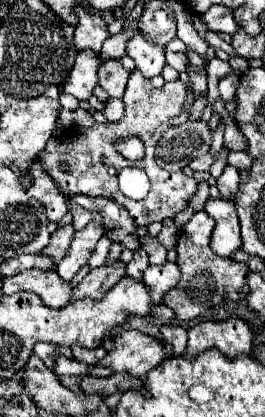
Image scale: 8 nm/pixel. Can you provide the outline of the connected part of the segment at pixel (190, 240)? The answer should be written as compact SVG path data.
M200 211L186 223L186 227L178 237L176 265L180 267L180 281L176 283L176 287L172 287L162 295L162 305L170 307L176 319L180 321L202 317L208 309L226 301L240 301L248 293L248 285L246 285L248 265L236 263L232 259L216 257L216 253L212 253L210 249L212 229L214 229L214 219L208 217L204 211Z

